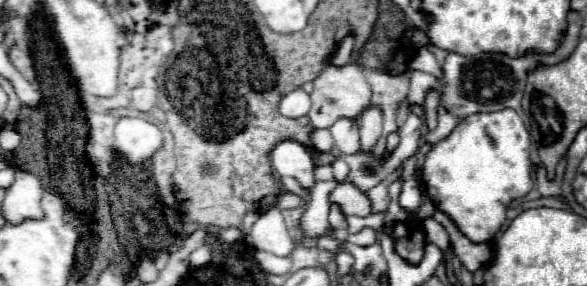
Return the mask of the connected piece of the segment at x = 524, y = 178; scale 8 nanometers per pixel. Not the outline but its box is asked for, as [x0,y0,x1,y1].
[414,109,534,243]

